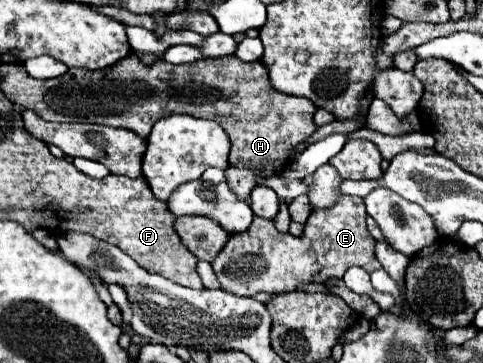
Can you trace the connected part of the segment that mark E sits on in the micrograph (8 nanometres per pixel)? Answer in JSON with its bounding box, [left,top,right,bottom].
[211,196,381,296]

